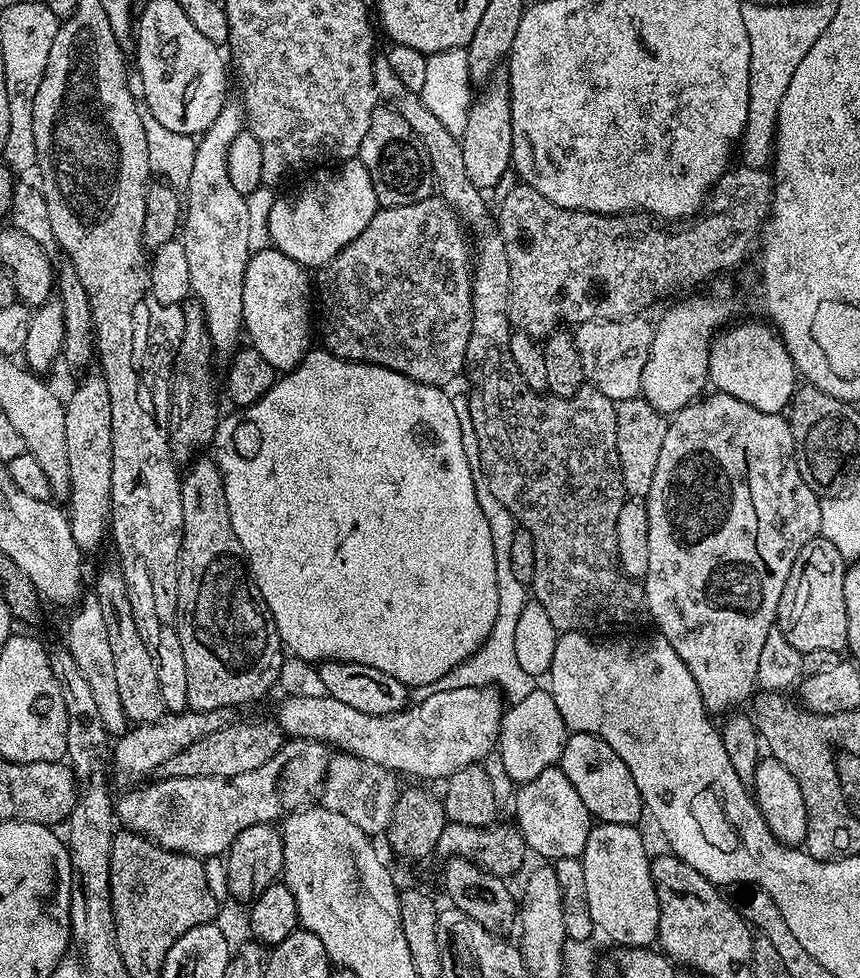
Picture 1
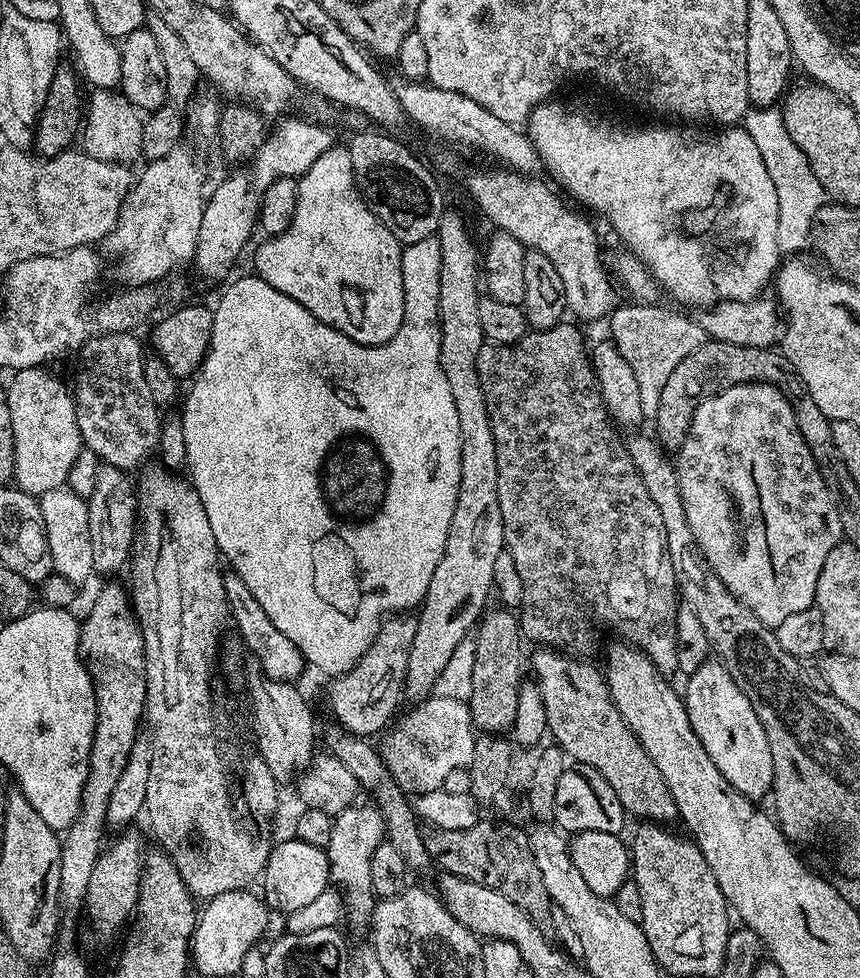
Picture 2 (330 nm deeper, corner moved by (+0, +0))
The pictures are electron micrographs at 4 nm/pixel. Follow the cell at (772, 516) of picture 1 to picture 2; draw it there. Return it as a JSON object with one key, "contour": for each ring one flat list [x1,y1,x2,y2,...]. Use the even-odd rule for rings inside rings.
{"contour":[[739,384,730,386,730,390,722,390,722,394,706,398,706,402,702,402,694,410,688,437,684,439,684,445,680,447,674,463,682,494,682,506,686,506,686,522,690,522,690,530,694,530,694,538,698,538,698,546,706,562,712,567,714,574,718,574,726,590,734,594,734,598,741,600,765,626,773,630,785,618,813,607,818,590,818,574,822,574,822,566,826,563,830,550,834,550,834,546,842,540,838,506,834,506,834,498,830,498,830,490,826,490,826,482,822,482,822,474,818,474,818,462,814,462,814,454,810,454,806,438,802,438,802,430,798,430,791,402,776,389,775,384]]}

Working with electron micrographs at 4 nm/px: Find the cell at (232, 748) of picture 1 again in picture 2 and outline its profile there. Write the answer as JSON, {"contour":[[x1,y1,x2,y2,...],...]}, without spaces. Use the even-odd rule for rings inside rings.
{"contour":[[393,614,380,625,380,632,374,638,370,650,362,654,362,658,346,674,335,677,328,688,328,708,339,727,355,736,372,738,372,735,383,733,393,723,397,715,396,707,404,696,404,679,406,666,410,666,410,646,414,646,414,630,416,629,416,616,412,614]]}

